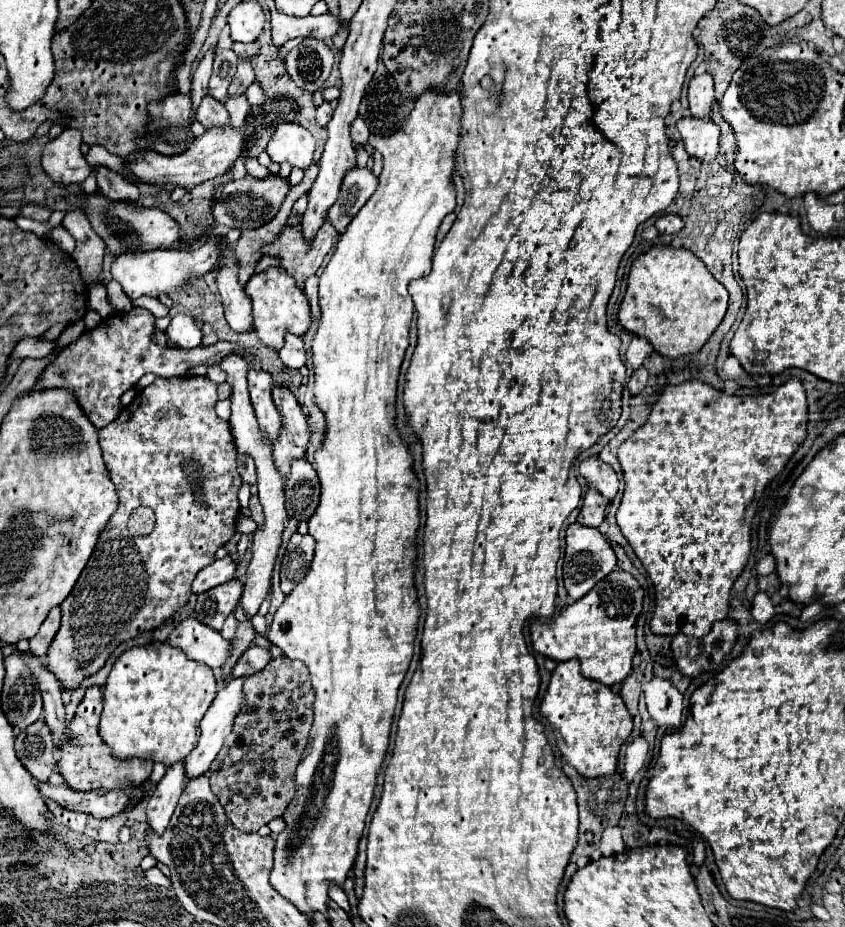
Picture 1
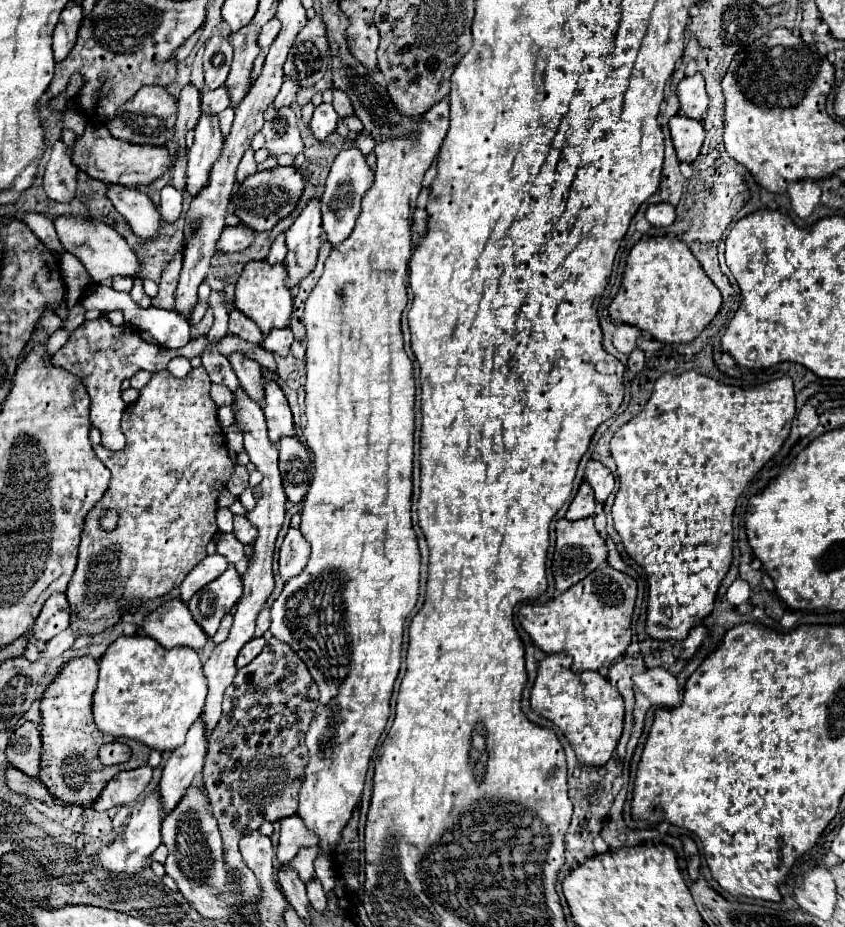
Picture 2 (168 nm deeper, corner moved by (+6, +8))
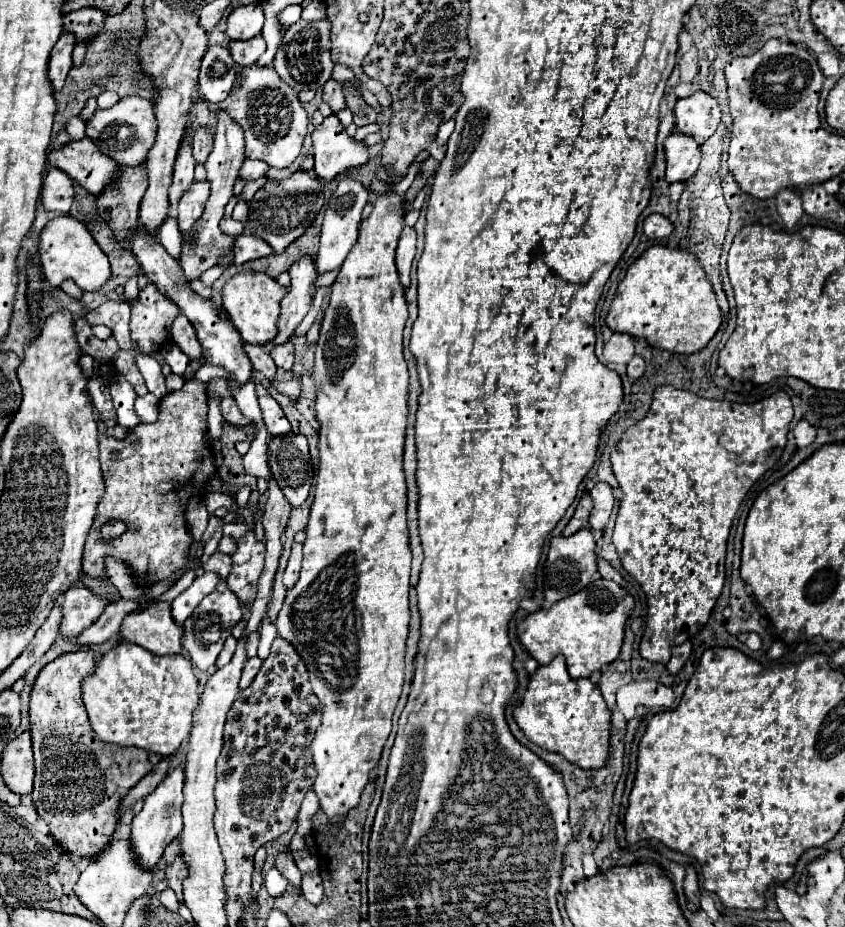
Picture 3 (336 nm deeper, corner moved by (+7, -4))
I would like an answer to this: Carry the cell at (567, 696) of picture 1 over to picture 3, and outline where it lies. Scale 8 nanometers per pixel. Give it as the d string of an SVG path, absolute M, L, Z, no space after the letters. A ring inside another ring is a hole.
M557 655L549 665L541 665L529 681L523 703L513 713L521 731L537 745L561 753L581 769L601 769L609 761L611 711L601 691L589 679L573 681L567 673L565 657Z

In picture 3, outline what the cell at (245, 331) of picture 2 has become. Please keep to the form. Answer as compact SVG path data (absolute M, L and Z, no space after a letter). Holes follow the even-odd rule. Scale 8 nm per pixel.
M245 343L243 349L249 355L255 371L261 371L265 375L265 379L271 381L273 379L273 373L275 373L275 363L273 363L271 355L267 353L267 349L261 347L261 345L251 345L251 343Z

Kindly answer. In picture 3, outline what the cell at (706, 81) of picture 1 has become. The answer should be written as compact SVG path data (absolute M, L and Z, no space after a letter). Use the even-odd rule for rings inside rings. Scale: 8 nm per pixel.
M695 91L693 95L677 101L675 117L677 129L685 135L691 135L701 145L715 133L721 121L721 109L709 93Z

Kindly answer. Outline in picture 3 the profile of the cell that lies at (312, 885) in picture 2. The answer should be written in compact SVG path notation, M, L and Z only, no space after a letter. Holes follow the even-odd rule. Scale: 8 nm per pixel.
M305 873L301 881L301 893L311 905L319 905L324 895L321 875Z

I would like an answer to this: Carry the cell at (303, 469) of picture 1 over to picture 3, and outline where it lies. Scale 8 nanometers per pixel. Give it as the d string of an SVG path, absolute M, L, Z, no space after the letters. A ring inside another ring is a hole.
M295 433L273 437L269 441L269 465L287 501L293 507L303 505L313 481L307 439Z

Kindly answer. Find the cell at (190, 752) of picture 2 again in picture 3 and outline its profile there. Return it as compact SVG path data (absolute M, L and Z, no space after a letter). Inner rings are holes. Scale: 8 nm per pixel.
M177 765L163 783L145 799L145 805L131 823L131 841L133 851L141 859L141 865L153 869L163 855L163 849L181 833L181 805L183 805L183 785L185 785L185 765Z

